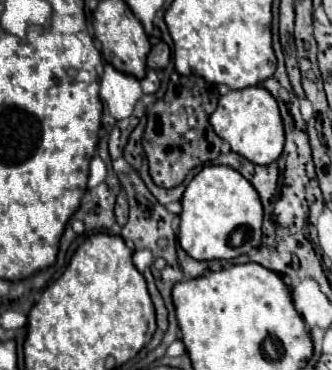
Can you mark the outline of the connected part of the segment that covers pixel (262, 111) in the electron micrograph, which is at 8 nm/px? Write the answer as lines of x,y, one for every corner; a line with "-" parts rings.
245,87
239,91
229,91
219,99
215,113
209,117
215,133
231,145
233,153
249,159
255,165
269,165
283,151
283,123
279,115
277,101
263,87

